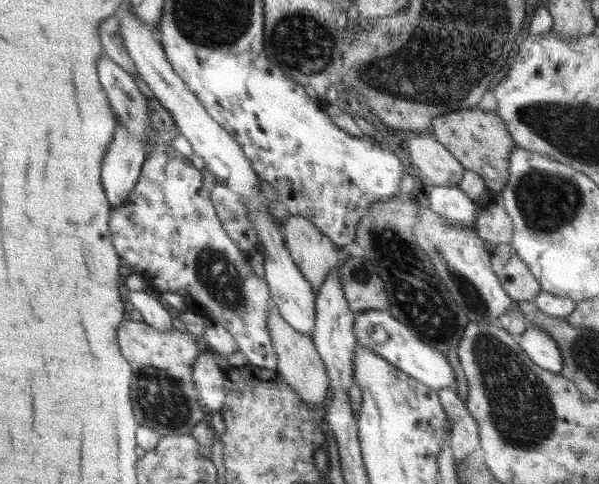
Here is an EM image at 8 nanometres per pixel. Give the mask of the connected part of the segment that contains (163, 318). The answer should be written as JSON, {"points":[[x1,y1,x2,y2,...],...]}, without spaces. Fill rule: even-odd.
{"points":[[130,291,129,303,143,316,143,321,159,331,173,329,173,319,159,300,143,291]]}

